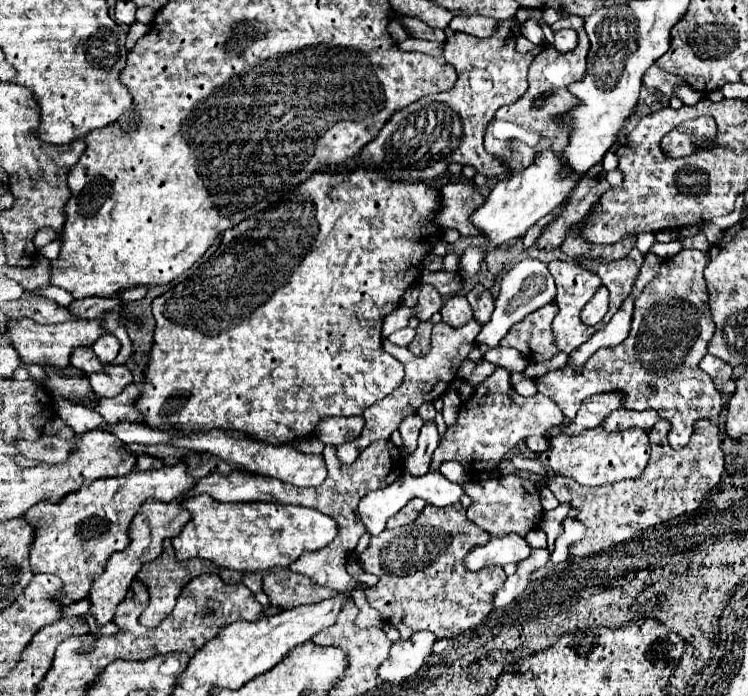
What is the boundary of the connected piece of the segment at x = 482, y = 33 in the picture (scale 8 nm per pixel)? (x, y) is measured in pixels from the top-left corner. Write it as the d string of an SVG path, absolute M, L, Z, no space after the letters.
M454 16L452 22L450 22L450 30L452 32L460 32L462 30L462 32L479 38L488 38L492 34L494 22L496 20L483 16Z

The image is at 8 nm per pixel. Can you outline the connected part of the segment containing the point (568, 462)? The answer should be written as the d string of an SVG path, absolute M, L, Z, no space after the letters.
M590 428L580 432L580 436L556 436L550 440L548 450L536 452L544 466L550 466L556 474L576 480L582 486L602 486L624 478L636 478L646 468L650 458L648 432L642 428L628 428L624 432L604 432L600 428Z

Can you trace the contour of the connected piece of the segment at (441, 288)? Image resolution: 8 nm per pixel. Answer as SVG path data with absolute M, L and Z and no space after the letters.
M422 268L418 284L432 284L442 296L452 296L456 290L460 290L460 278L450 272L444 272L444 270L430 272L430 270Z

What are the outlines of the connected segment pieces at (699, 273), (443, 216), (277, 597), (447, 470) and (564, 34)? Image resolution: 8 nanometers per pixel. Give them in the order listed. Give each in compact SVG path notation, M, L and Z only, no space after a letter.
M684 249L672 258L666 258L660 274L636 298L632 328L628 338L612 348L602 348L590 356L584 372L568 372L568 366L550 370L536 380L538 392L552 398L564 416L576 416L584 398L598 392L624 392L624 408L632 410L658 410L672 428L668 442L672 448L682 448L692 426L700 418L714 418L722 410L722 400L712 378L700 370L700 360L706 356L708 342L714 334L714 322L708 310L708 290L704 268L710 256L702 250Z
M446 184L440 188L440 206L434 220L440 228L456 228L460 236L476 236L478 230L468 218L482 200L484 196L470 184Z
M276 568L264 574L264 592L270 596L272 606L280 606L284 610L296 608L300 604L314 604L334 596L336 592L330 588L322 588L314 584L308 576L292 572L290 568Z
M456 461L443 463L439 468L439 472L454 483L463 484L469 480L468 472L466 472L464 467Z
M556 30L554 32L554 48L558 52L570 52L576 48L576 32L574 30Z

